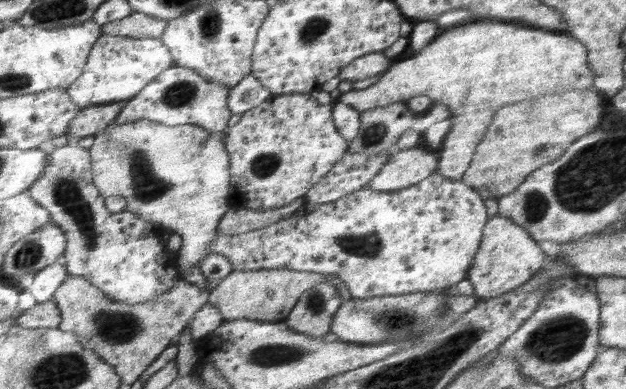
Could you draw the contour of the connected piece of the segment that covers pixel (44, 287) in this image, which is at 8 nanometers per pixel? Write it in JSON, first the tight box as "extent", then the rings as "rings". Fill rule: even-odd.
{"extent":[22,261,67,310],"rings":[[[55,261],[52,265],[35,273],[32,284],[29,284],[27,290],[22,294],[24,310],[29,310],[53,298],[57,288],[67,279],[67,272],[63,264],[59,266]]]}

